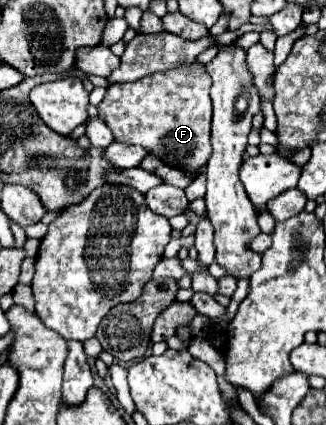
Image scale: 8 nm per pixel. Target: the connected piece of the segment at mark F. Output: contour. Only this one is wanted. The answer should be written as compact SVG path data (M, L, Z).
M182 64L174 70L158 72L154 76L136 80L136 82L122 82L112 84L98 106L108 128L114 132L116 142L124 144L140 144L144 146L152 156L160 158L166 164L198 172L206 166L206 160L210 158L210 118L212 118L212 104L210 104L210 76L206 74L204 66L194 64Z

